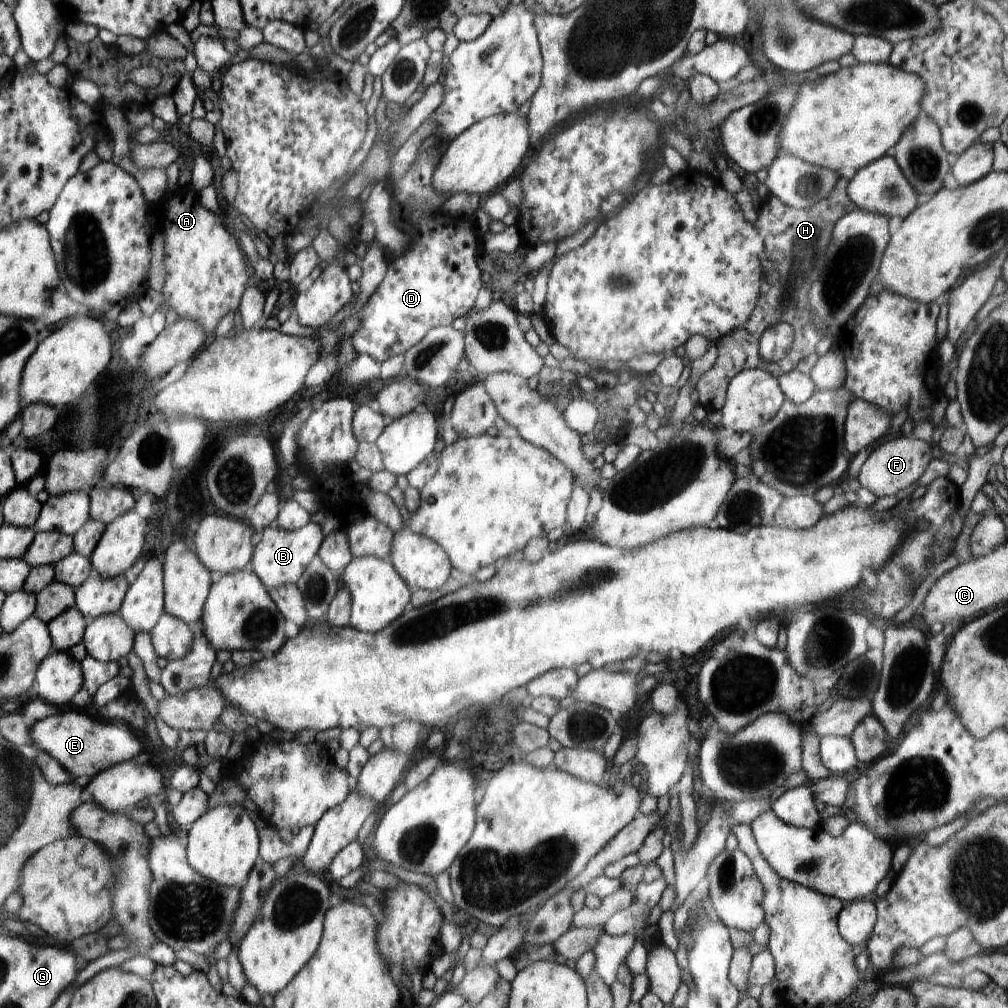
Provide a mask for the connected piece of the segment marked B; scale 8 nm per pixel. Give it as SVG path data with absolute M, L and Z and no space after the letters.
M315 521L295 531L287 531L276 525L267 526L263 530L262 539L256 544L251 569L268 589L296 585L296 581L303 576L325 540L322 523L315 523Z

